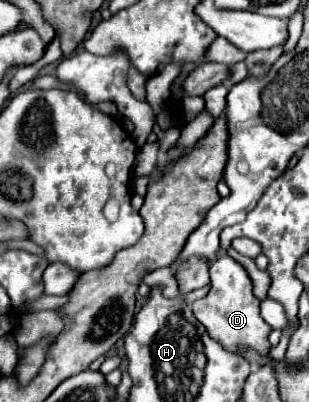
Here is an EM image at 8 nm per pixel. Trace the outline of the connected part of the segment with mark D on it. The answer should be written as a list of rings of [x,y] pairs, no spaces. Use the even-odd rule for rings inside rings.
[[[228,254],[212,262],[210,266],[210,290],[202,300],[196,300],[192,304],[194,316],[206,326],[208,334],[218,340],[224,348],[238,352],[236,348],[240,344],[250,346],[258,350],[260,354],[266,354],[270,350],[268,334],[272,328],[264,322],[260,316],[260,300],[252,294],[252,282],[246,270]]]

